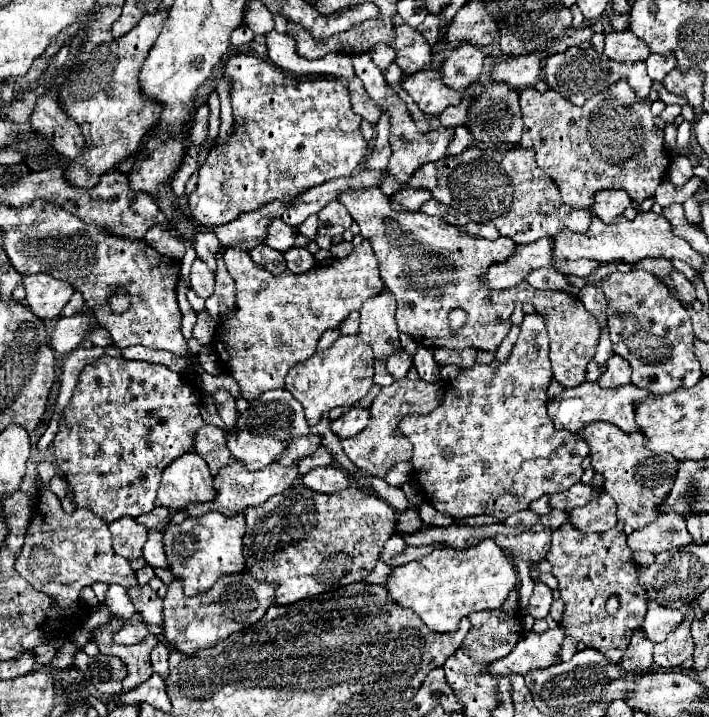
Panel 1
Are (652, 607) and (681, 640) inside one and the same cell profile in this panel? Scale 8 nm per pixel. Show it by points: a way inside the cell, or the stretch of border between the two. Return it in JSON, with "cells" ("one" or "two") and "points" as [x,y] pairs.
{"cells":"two","points":[[656,643],[664,642],[669,637],[669,634],[671,632],[676,631],[676,629],[680,627],[680,625],[683,623],[684,617],[686,616]]}

